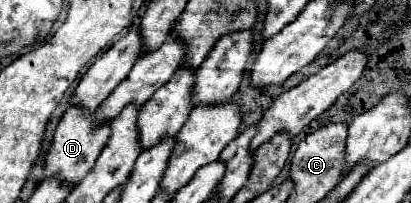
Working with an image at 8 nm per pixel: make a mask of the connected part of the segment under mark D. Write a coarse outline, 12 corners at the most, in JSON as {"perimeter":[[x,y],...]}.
{"perimeter":[[70,107],[44,155],[42,179],[76,185],[110,137]]}

